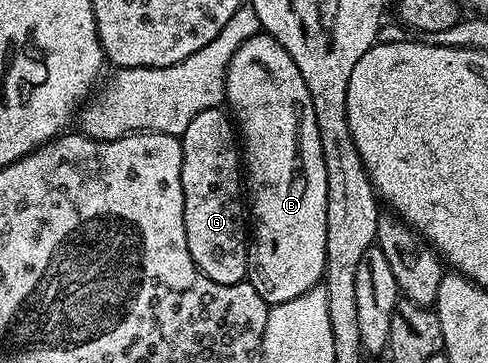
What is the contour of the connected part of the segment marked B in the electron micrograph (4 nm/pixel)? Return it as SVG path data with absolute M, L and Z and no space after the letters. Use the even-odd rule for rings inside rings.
M265 32L254 34L249 40L233 52L233 60L229 60L229 68L223 85L226 105L229 107L230 117L237 127L238 137L241 139L241 158L245 163L245 190L249 195L249 245L247 247L247 277L246 281L265 299L268 304L284 302L285 300L297 300L305 292L309 292L315 286L320 285L325 272L325 212L327 211L327 173L325 172L325 160L321 156L321 136L317 132L317 116L313 112L313 100L309 96L309 88L305 88L305 79L301 76L297 64L293 64L293 56L273 40Z

